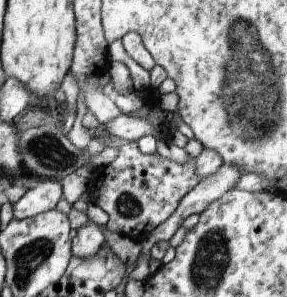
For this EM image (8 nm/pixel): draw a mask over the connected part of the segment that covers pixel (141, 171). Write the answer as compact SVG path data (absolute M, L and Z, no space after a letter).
M130 142L118 149L119 154L112 163L96 168L92 174L88 181L89 199L108 214L109 220L104 228L106 234L114 232L117 237L123 235L143 240L175 212L184 195L198 185L201 175L196 171L196 158L190 155L184 163L178 163L158 153L142 153L137 142Z

